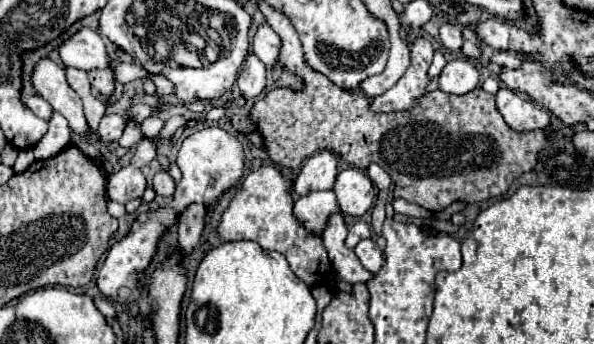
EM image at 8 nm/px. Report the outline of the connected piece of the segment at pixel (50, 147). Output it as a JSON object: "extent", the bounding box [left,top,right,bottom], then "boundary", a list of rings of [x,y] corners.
{"extent":[33,113,71,161],"boundary":[[[53,113],[49,119],[49,131],[45,137],[33,147],[35,159],[45,161],[55,157],[59,151],[63,151],[71,143],[71,129],[67,125],[67,119],[59,113]]]}

